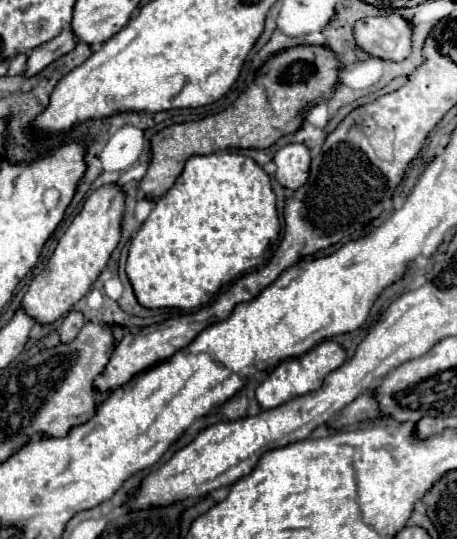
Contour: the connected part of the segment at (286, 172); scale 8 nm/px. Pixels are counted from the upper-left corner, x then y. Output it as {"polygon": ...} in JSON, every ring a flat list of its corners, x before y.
{"polygon":[[287,144,277,150,273,160,277,164,275,176,285,188,297,190,307,182,311,154,305,144]]}

